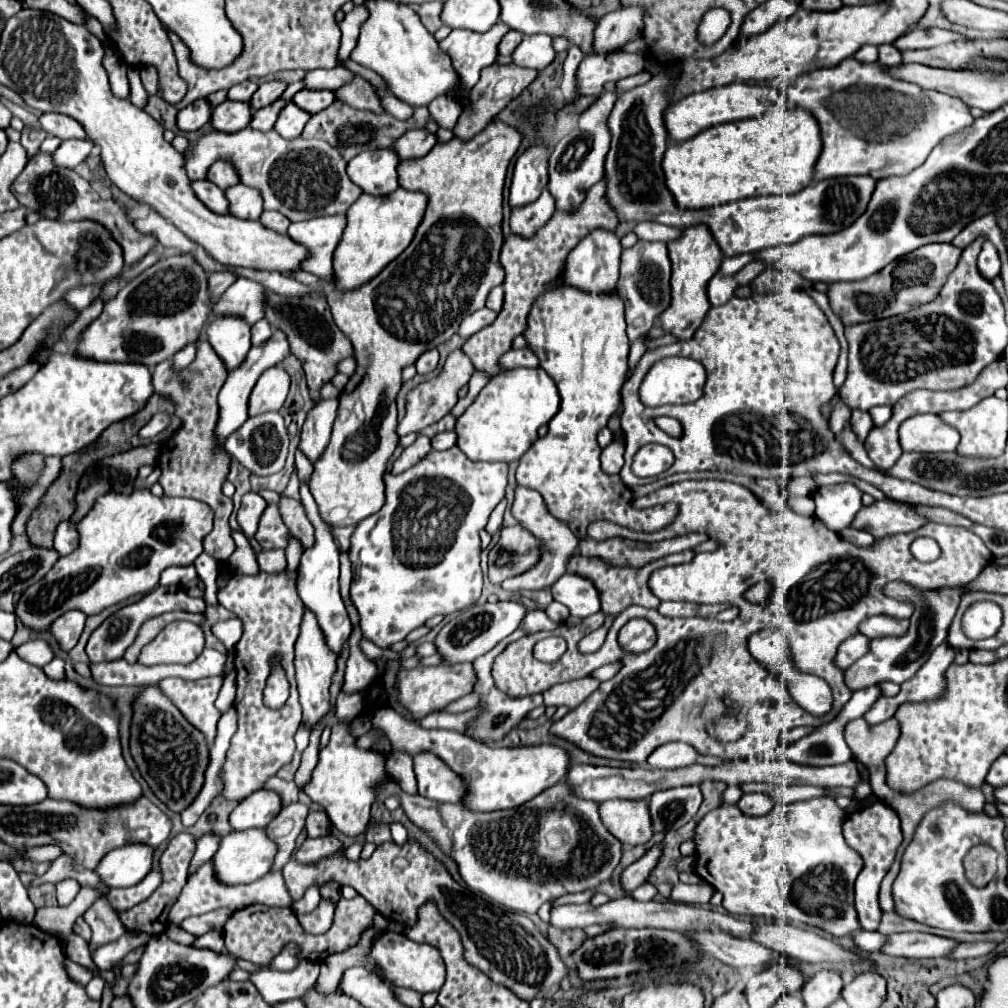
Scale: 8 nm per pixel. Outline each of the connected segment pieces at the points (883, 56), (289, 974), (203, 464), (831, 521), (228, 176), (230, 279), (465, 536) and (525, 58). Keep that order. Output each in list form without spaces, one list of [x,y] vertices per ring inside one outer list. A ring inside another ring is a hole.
[[[886,45],[886,47],[878,47],[878,61],[886,67],[896,67],[898,63],[902,63],[902,55],[894,45]]]
[[[300,961],[290,971],[260,969],[250,973],[250,983],[258,987],[258,993],[266,1003],[274,1005],[288,999],[302,999],[302,995],[316,983],[320,965],[312,961]]]
[[[198,341],[196,359],[182,371],[172,367],[172,361],[164,361],[156,365],[152,371],[154,391],[170,397],[176,405],[176,415],[182,419],[182,427],[168,439],[162,447],[158,465],[162,467],[160,485],[164,487],[164,495],[168,497],[190,497],[204,501],[214,511],[214,529],[204,539],[204,551],[218,561],[226,561],[236,545],[232,539],[232,529],[228,525],[232,513],[232,499],[222,493],[222,485],[230,473],[230,455],[216,439],[216,423],[218,423],[218,391],[226,381],[226,365],[210,347],[208,341]]]
[[[852,483],[820,487],[812,495],[816,503],[816,515],[832,531],[842,531],[850,527],[854,515],[862,509],[862,491]]]
[[[222,159],[216,161],[216,163],[210,167],[210,171],[208,171],[208,181],[216,183],[220,189],[228,189],[228,187],[240,183],[238,171],[234,169],[234,165],[228,163],[228,161],[222,161]]]
[[[218,271],[218,273],[212,273],[210,279],[208,279],[208,287],[210,287],[210,293],[214,295],[214,299],[218,299],[236,279],[238,279],[238,275],[232,273],[232,271]]]
[[[458,447],[446,451],[432,449],[410,469],[398,475],[384,473],[386,503],[374,517],[354,529],[348,551],[352,563],[350,595],[360,613],[364,639],[380,649],[390,649],[392,643],[404,641],[410,631],[422,627],[430,617],[466,609],[480,599],[484,581],[480,569],[480,529],[486,527],[492,509],[504,499],[506,475],[506,463],[474,463]]]
[[[542,33],[524,37],[522,43],[516,47],[516,51],[512,53],[512,57],[514,57],[514,63],[520,67],[542,71],[556,57],[556,51],[552,47],[552,37]]]

